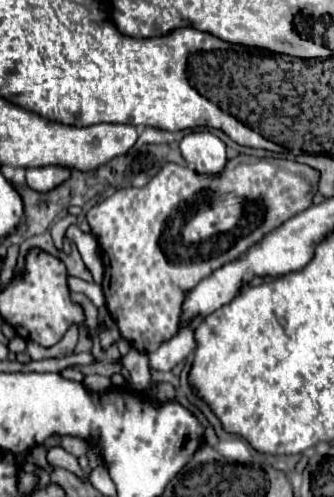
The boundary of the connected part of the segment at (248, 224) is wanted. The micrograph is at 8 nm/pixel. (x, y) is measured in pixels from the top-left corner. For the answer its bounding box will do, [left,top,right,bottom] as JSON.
[86,155,316,351]

